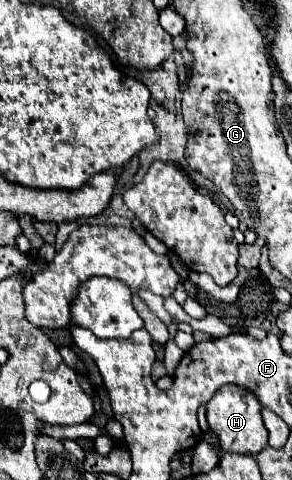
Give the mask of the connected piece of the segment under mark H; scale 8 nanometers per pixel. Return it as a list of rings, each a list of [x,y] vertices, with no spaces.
[[[224,385],[224,387],[220,387],[220,391],[216,391],[216,395],[208,401],[206,409],[208,409],[208,413],[206,413],[208,415],[208,425],[218,435],[220,445],[222,445],[224,451],[256,455],[266,447],[268,431],[262,423],[260,401],[246,387],[242,387],[242,385]]]

